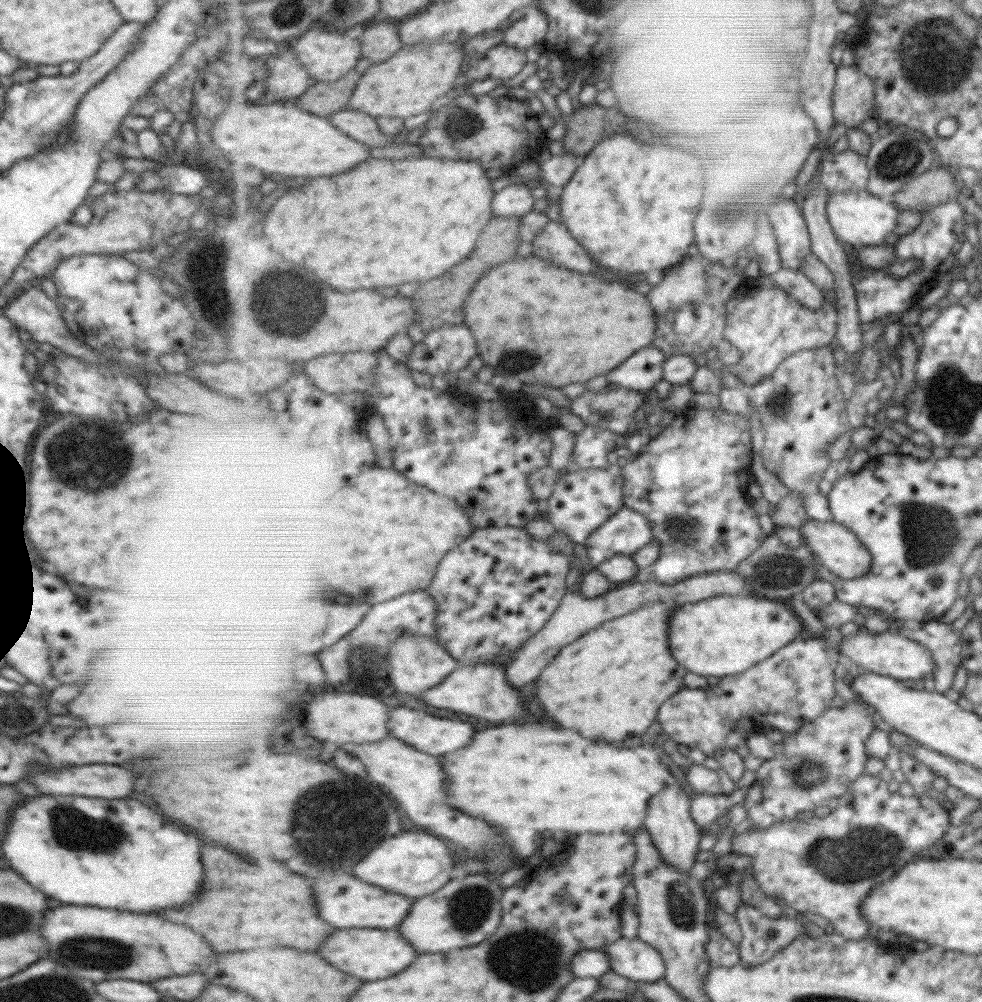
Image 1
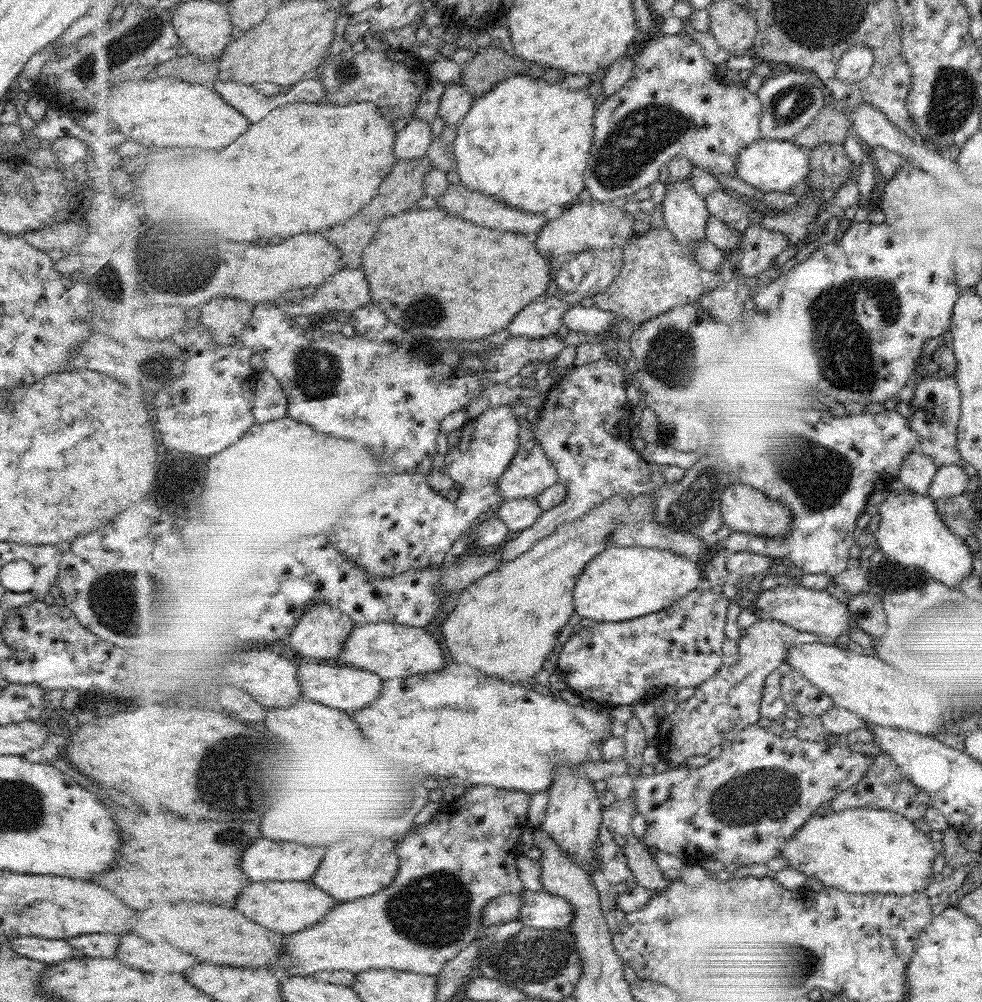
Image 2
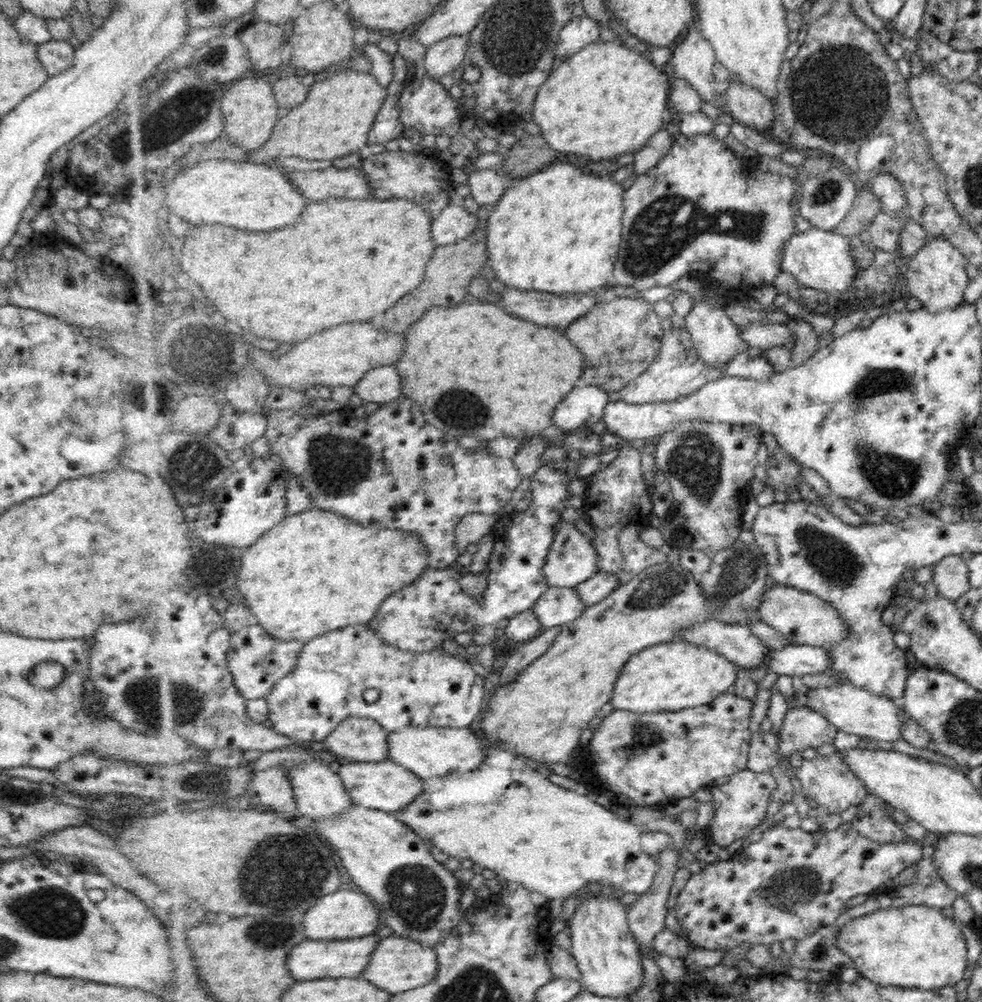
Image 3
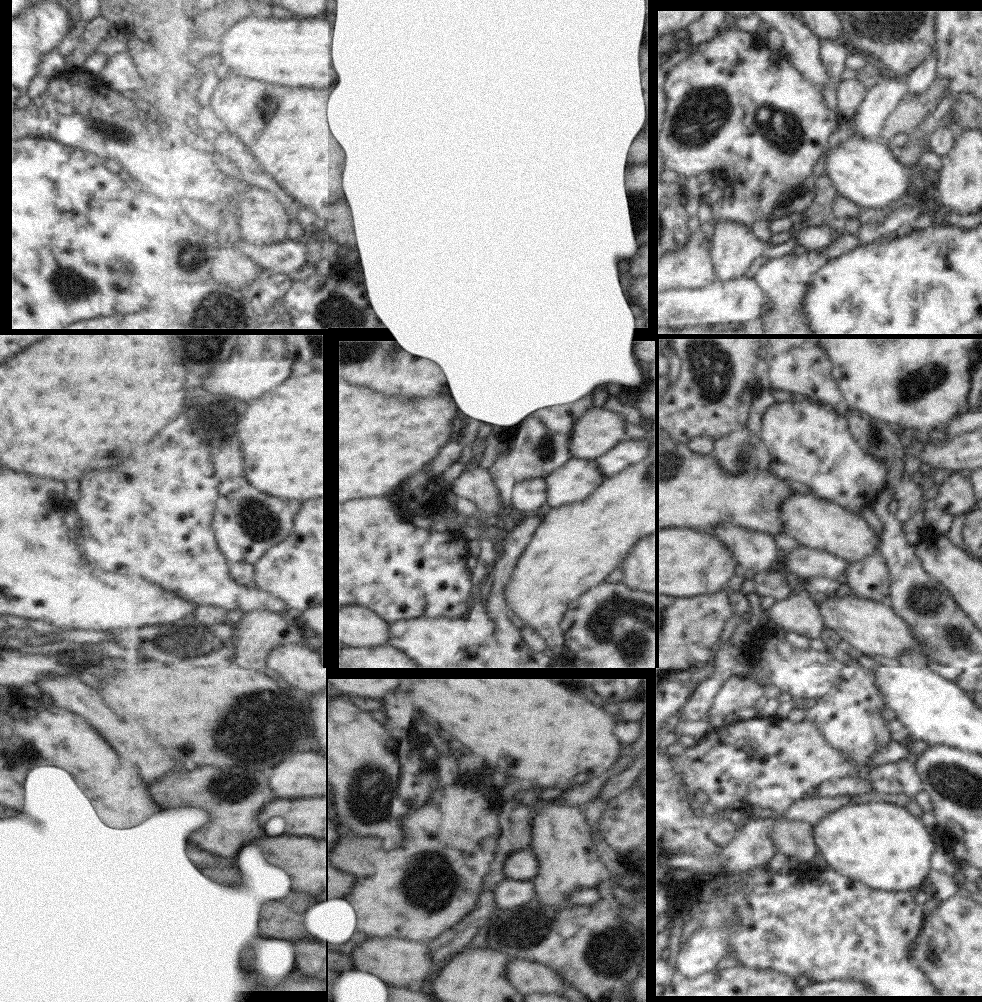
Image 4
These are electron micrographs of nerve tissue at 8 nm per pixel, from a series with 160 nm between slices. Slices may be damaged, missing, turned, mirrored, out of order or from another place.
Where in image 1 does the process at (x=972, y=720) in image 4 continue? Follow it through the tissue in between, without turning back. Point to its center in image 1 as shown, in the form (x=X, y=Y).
(x=930, y=718)

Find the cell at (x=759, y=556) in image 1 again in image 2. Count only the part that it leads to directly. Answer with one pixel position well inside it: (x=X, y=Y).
(x=694, y=506)

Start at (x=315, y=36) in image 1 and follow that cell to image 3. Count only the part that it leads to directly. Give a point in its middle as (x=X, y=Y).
(x=250, y=105)

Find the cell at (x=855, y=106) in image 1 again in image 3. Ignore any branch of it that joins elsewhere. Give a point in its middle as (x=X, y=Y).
(x=749, y=105)

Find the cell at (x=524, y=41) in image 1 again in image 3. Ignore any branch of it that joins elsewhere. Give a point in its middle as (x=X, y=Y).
(x=445, y=57)

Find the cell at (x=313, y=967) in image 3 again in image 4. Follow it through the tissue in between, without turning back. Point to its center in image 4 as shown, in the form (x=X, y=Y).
(x=320, y=818)

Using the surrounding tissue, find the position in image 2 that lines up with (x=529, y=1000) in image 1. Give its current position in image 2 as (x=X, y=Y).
(x=421, y=951)

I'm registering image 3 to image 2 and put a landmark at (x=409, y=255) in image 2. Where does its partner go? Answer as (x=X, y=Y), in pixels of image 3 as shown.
(x=429, y=352)

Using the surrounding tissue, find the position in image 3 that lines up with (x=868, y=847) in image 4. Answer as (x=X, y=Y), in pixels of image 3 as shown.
(x=914, y=952)

